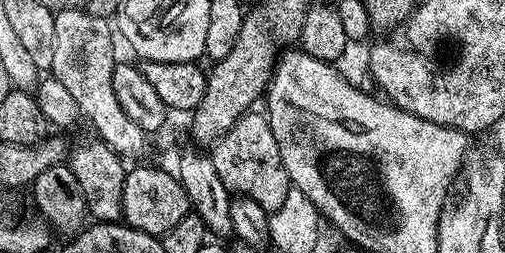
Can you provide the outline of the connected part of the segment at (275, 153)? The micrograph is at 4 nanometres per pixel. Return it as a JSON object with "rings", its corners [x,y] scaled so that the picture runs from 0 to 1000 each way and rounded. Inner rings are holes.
{"rings":[[[497,431],[475,458],[459,494],[459,510],[451,510],[451,526],[444,526],[444,542],[422,569],[420,625],[428,652],[428,684],[436,684],[436,715],[444,715],[448,743],[463,771],[495,779],[499,794],[507,794],[507,810],[515,810],[533,842],[554,826],[554,810],[562,810],[562,779],[570,779],[578,727],[562,668],[562,636],[554,621],[554,573],[547,573],[547,542],[535,506],[535,474],[525,451],[511,443],[509,455],[507,443],[509,435]]]}

